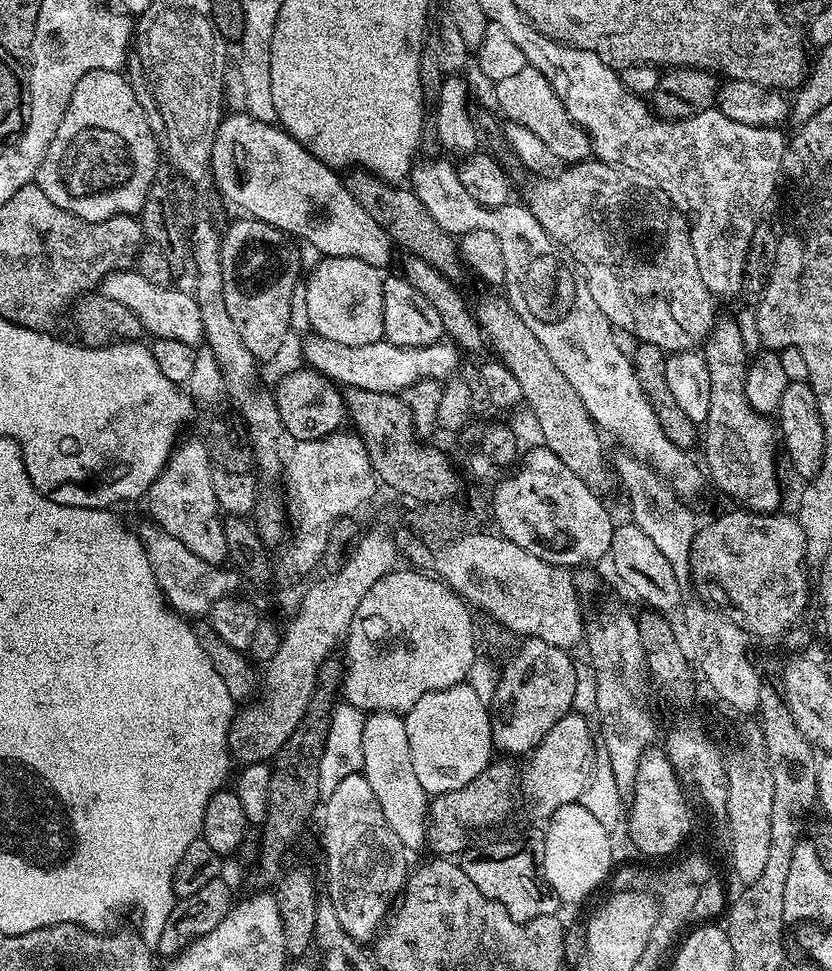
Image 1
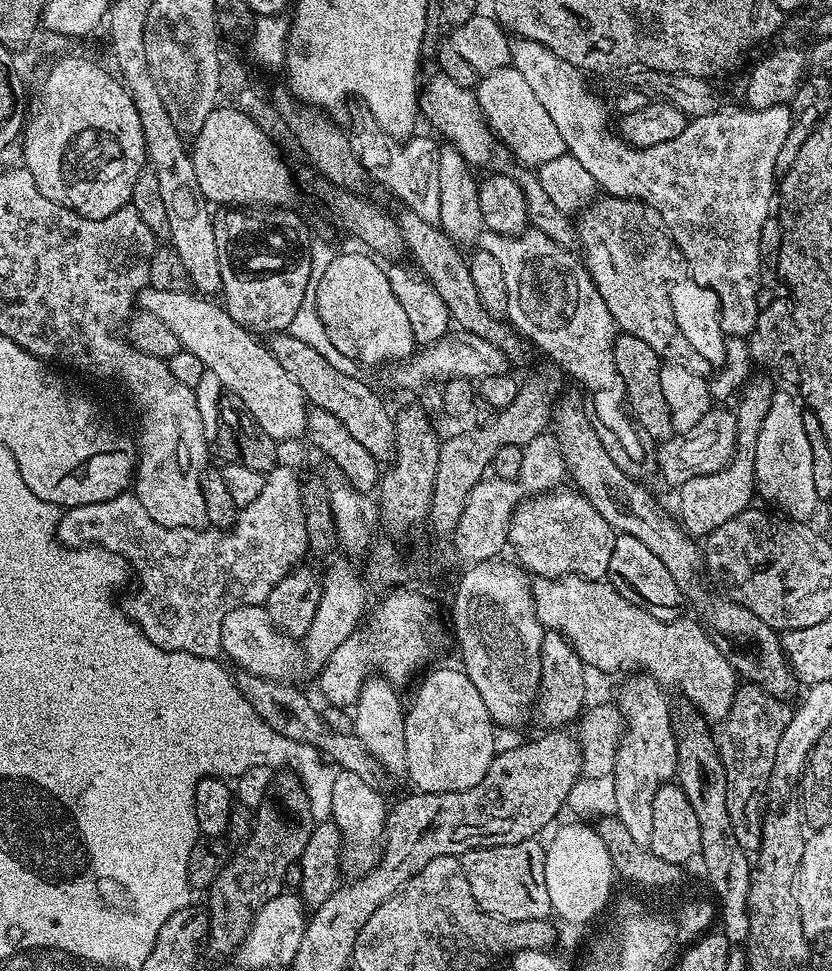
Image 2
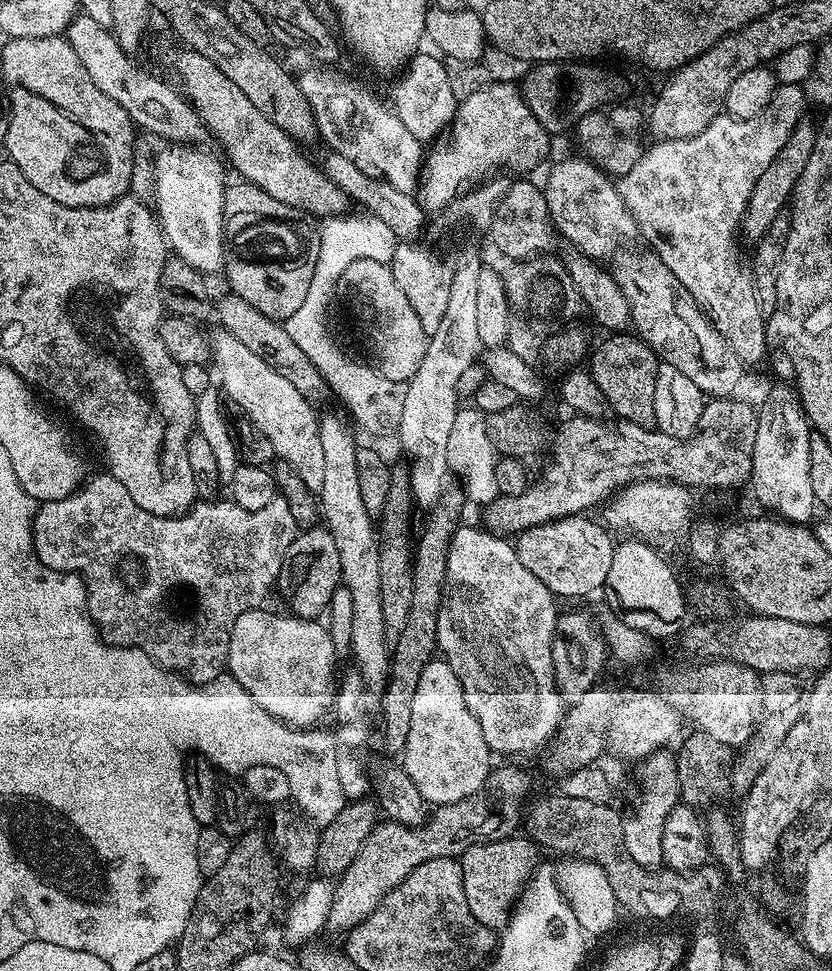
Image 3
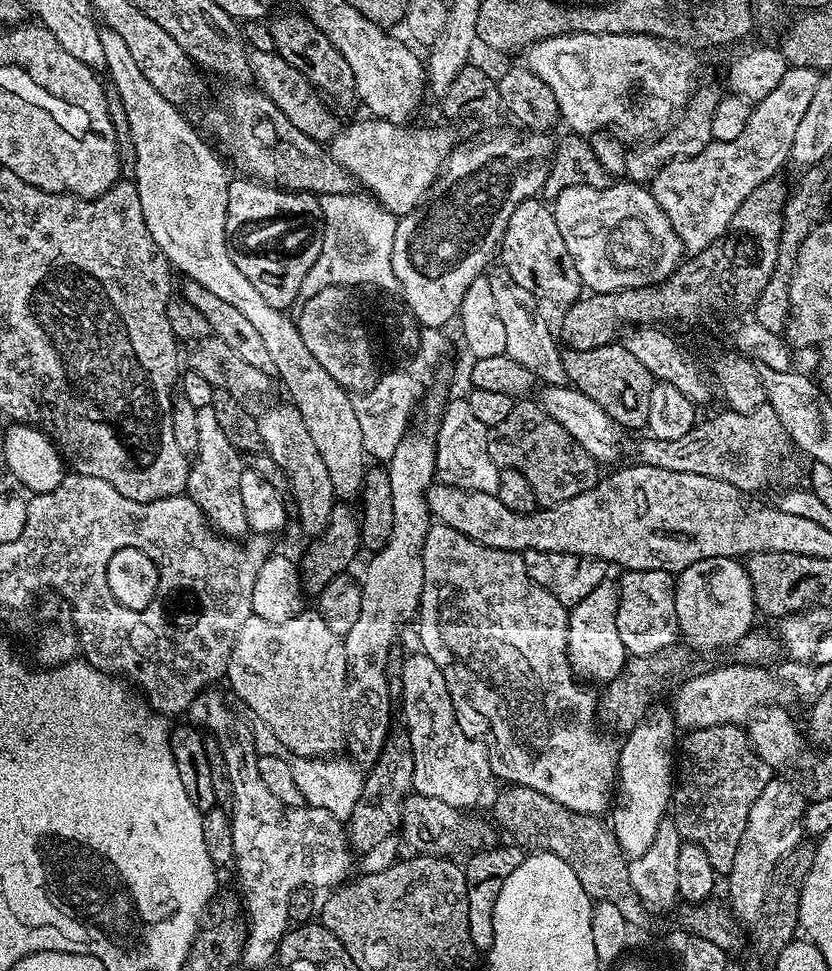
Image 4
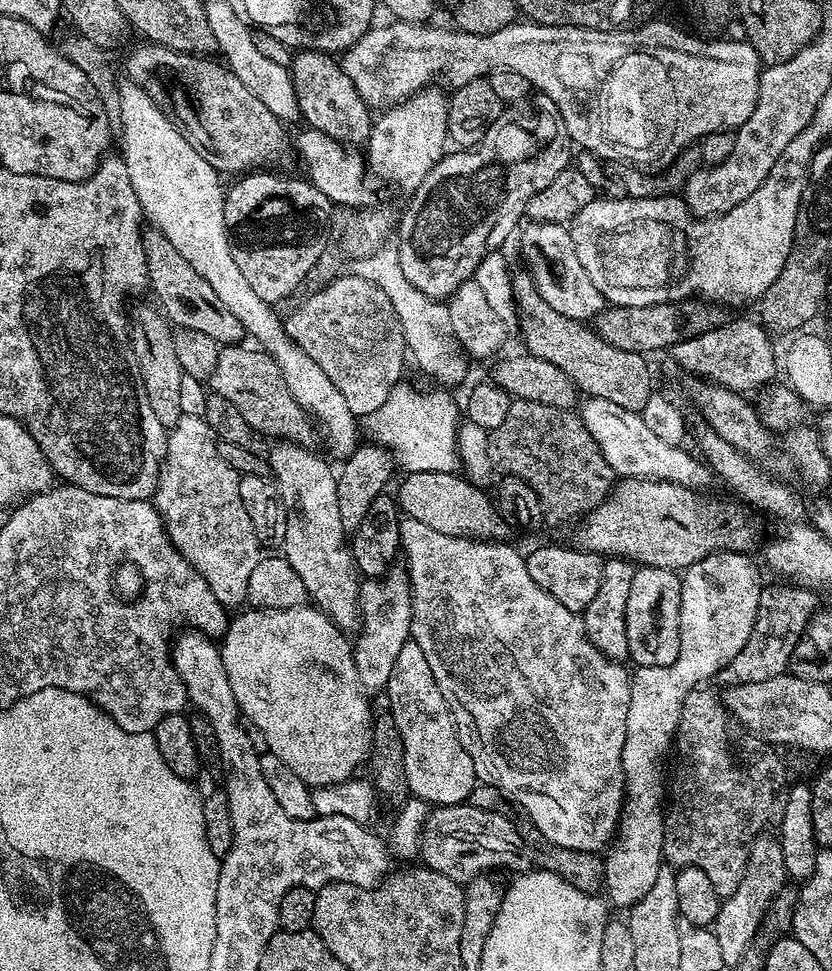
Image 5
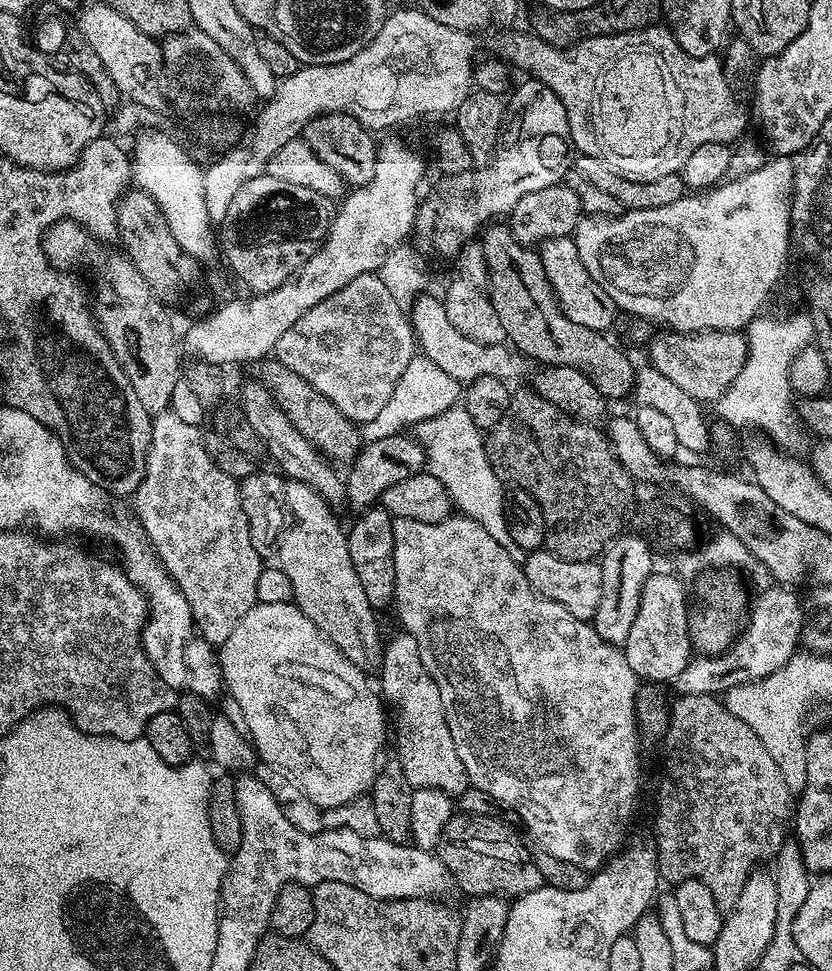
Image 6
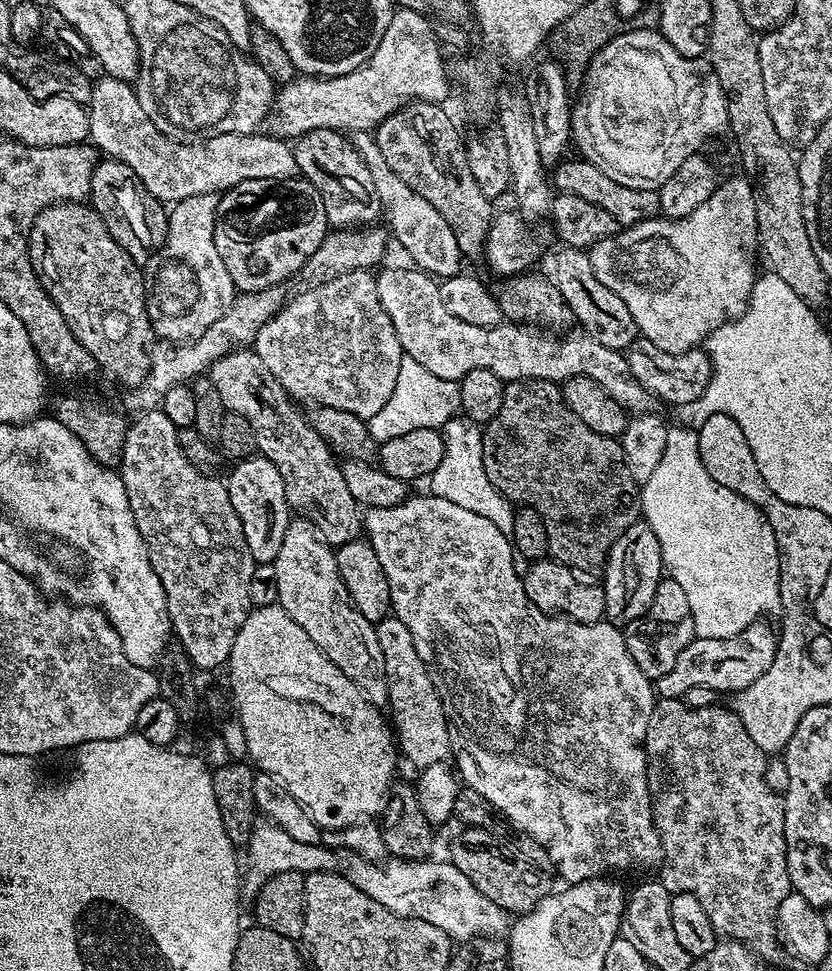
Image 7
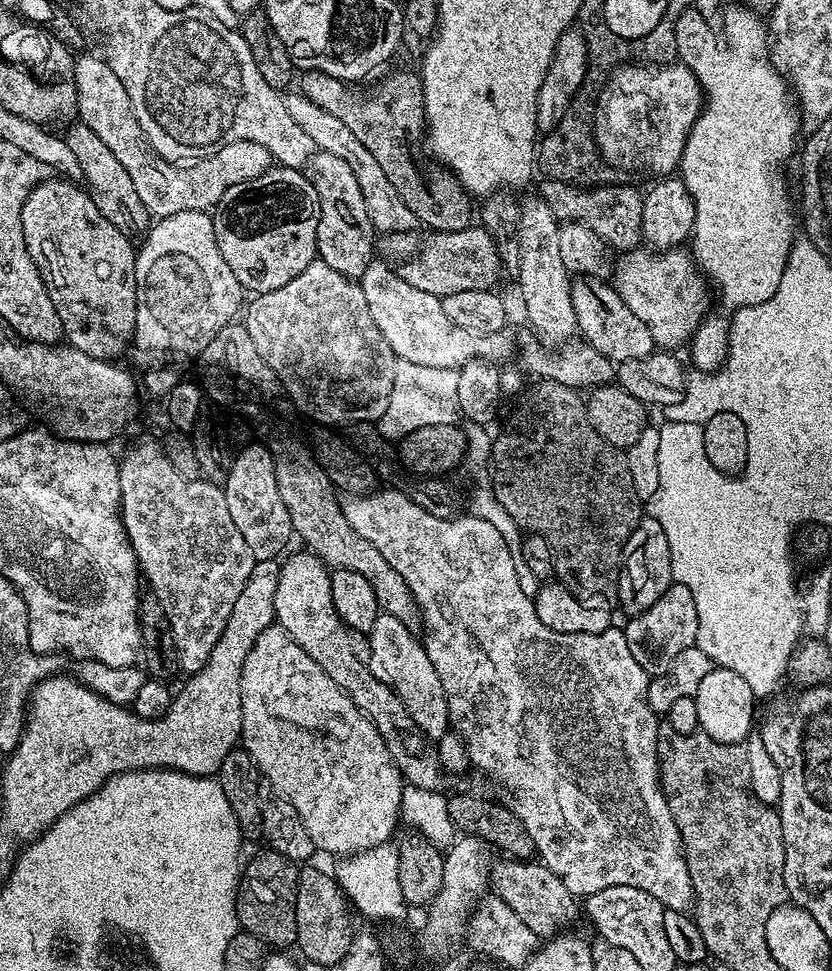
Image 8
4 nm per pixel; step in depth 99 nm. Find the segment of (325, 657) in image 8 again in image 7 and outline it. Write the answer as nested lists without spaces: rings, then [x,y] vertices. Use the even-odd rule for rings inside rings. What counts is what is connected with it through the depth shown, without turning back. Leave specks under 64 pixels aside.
[[[307,518],[289,519],[286,538],[282,538],[282,550],[278,550],[276,565],[276,598],[282,610],[310,634],[310,642],[354,682],[363,692],[364,697],[377,706],[387,705],[388,683],[386,682],[386,662],[382,658],[382,646],[378,646],[376,625],[371,624],[352,604],[350,594],[344,585],[342,574],[338,570],[336,553],[333,545],[327,544],[320,536],[320,531],[315,528],[312,521]]]

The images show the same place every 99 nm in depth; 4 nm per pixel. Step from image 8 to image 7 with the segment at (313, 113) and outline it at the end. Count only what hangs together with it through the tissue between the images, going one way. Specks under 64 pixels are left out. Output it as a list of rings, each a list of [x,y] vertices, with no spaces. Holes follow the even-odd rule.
[[[356,131],[350,139],[370,170],[376,199],[381,205],[384,218],[387,218],[395,240],[411,259],[409,261],[419,270],[440,280],[459,275],[463,269],[461,266],[462,262],[464,263],[464,255],[457,246],[454,234],[450,232],[450,224],[446,222],[446,218],[438,213],[426,198],[410,190],[409,186],[402,182],[402,178],[398,178],[398,174],[387,165],[387,159],[383,157],[382,150],[371,133]]]

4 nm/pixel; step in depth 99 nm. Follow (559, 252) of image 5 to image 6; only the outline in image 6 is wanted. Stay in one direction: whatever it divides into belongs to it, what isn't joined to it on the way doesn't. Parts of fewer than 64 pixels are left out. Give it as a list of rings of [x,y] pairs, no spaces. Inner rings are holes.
[[[572,236],[543,240],[538,246],[542,270],[546,270],[546,279],[560,303],[560,311],[570,318],[570,322],[578,322],[578,326],[590,326],[590,330],[607,333],[608,327],[618,317],[616,303],[590,278],[586,266],[582,266],[582,258],[578,258],[578,246]]]

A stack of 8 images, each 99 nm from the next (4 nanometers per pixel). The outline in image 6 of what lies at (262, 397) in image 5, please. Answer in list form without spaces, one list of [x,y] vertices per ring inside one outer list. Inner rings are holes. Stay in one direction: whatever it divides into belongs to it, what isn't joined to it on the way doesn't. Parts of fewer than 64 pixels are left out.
[[[269,359],[261,363],[259,368],[261,380],[259,383],[276,401],[276,405],[284,411],[286,418],[294,424],[294,430],[298,430],[298,434],[302,434],[302,438],[306,438],[306,442],[313,444],[323,454],[325,460],[333,465],[351,465],[362,447],[361,429],[356,421],[346,418],[346,414],[342,414],[342,410],[338,410],[334,402],[318,394],[314,386],[310,386],[301,376],[294,374],[294,370],[282,366],[279,360]]]

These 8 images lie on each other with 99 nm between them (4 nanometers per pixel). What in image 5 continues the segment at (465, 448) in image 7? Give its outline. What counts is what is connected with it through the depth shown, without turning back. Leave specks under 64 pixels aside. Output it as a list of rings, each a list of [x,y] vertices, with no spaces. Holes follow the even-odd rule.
[[[405,386],[396,387],[386,402],[378,406],[369,416],[363,417],[362,424],[373,441],[381,448],[388,449],[393,457],[404,467],[405,473],[410,472],[453,472],[458,468],[457,459],[457,436],[462,425],[462,408],[456,405],[456,400],[451,396],[451,391],[436,390],[440,392],[428,392],[423,396],[420,392],[415,392],[412,388]]]

